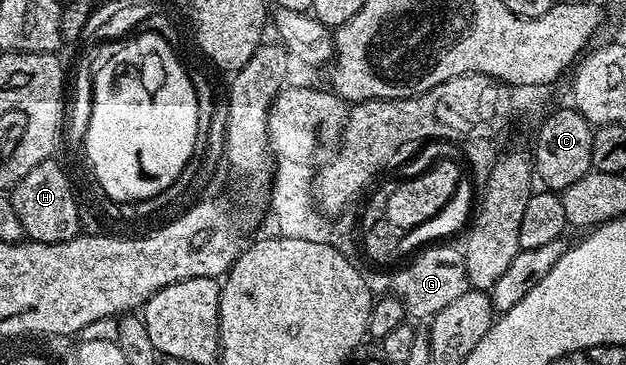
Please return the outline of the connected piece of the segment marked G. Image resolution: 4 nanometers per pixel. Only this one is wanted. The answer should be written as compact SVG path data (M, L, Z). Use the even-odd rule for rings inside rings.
M429 244L414 257L410 266L405 266L393 278L392 293L405 306L405 313L410 319L432 319L433 315L443 312L447 304L451 304L463 292L470 289L465 267L465 255L460 249L445 244Z

